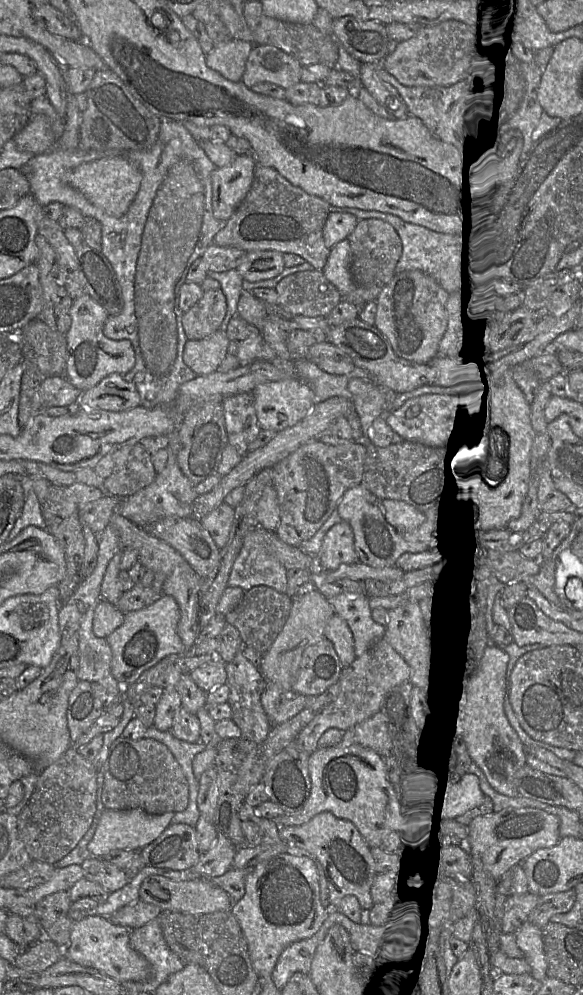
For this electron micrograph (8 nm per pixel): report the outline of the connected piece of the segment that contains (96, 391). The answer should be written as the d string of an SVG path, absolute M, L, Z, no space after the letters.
M112 373L102 379L96 386L82 392L79 397L79 405L83 409L121 412L141 406L141 399L134 384L126 382L123 375Z

